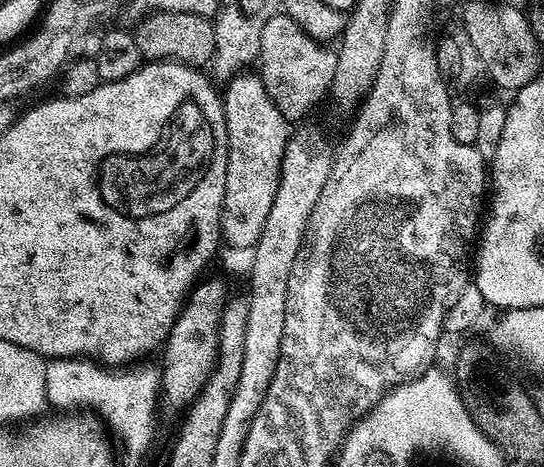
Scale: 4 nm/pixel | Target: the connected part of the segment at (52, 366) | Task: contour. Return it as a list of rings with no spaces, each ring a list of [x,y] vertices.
[[[84,358],[49,359],[45,365],[44,380],[47,401],[56,405],[60,410],[68,406],[80,404],[88,406],[98,416],[104,412],[118,412],[116,422],[109,426],[116,426],[122,432],[130,432],[130,438],[144,440],[148,434],[148,416],[156,412],[158,404],[158,382],[155,375],[146,370],[128,372],[132,370],[114,370],[99,366]]]

